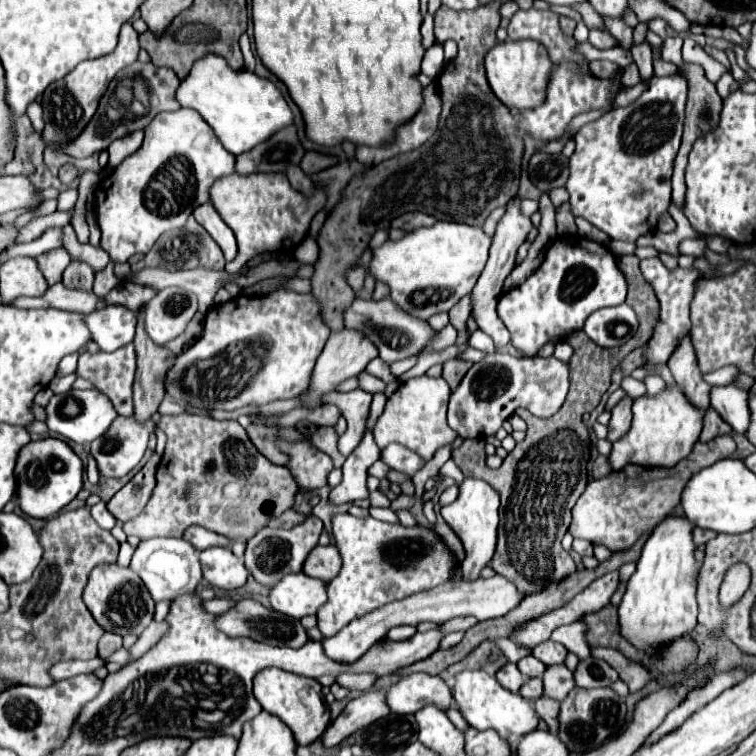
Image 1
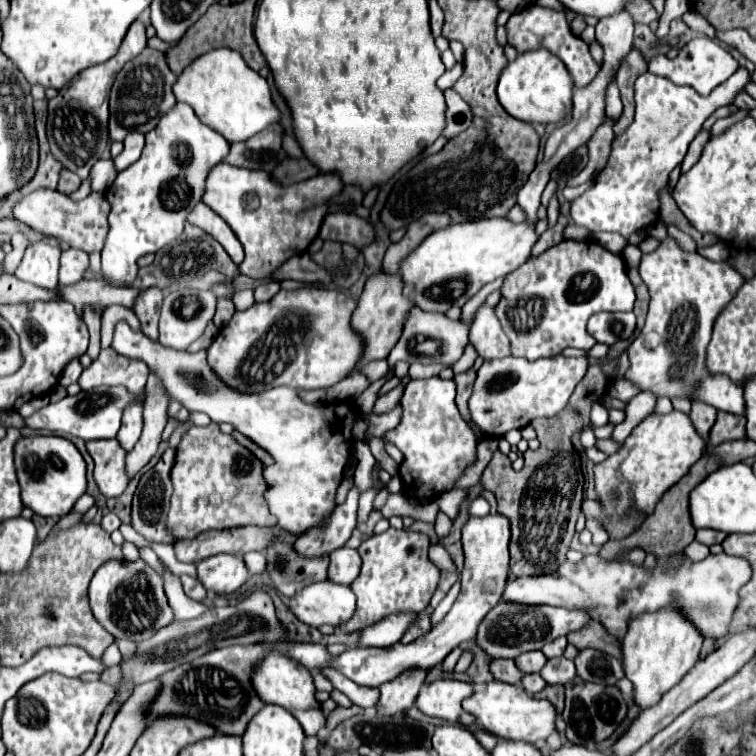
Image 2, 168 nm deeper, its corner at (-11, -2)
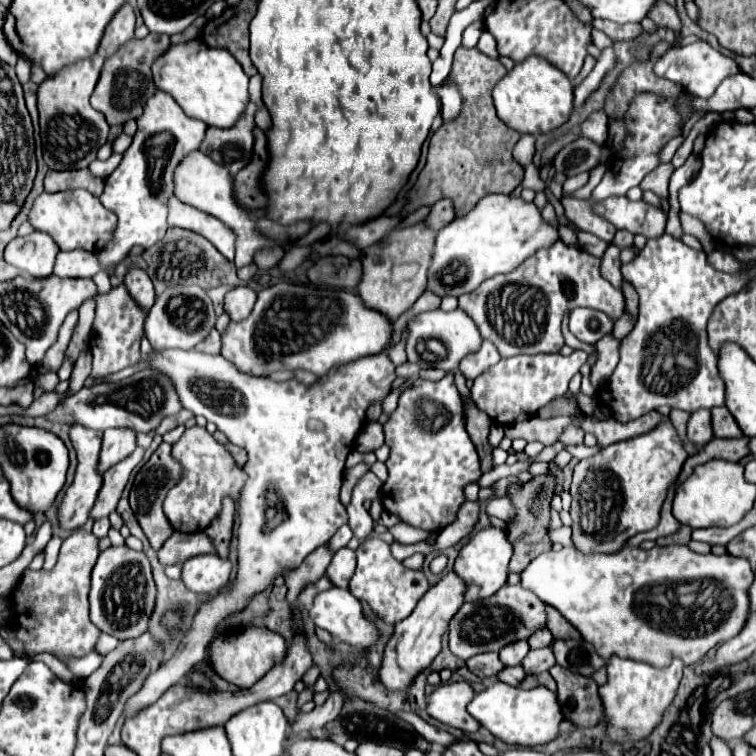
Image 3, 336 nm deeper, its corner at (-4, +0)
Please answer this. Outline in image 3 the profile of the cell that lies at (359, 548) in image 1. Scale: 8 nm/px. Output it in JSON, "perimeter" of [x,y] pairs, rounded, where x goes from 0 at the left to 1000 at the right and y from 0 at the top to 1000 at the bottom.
{"perimeter":[[[483,712],[472,725],[472,754],[464,765],[462,780],[475,796],[483,796],[501,820],[509,825],[525,825],[546,810],[552,796],[567,780],[567,770],[560,754],[541,754],[533,743],[520,738],[512,717],[504,712]]]}

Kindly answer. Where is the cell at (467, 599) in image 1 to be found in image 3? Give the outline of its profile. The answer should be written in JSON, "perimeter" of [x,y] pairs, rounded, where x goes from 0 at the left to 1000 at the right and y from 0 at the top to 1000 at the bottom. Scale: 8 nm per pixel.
{"perimeter":[[[866,722],[861,728],[848,728],[848,725],[824,725],[813,733],[771,733],[761,725],[742,725],[739,730],[721,730],[716,735],[710,735],[700,751],[694,751],[689,757],[689,775],[708,783],[718,796],[724,796],[726,802],[737,804],[753,823],[758,823],[761,831],[766,831],[769,841],[782,849],[790,862],[795,862],[795,868],[800,868],[800,873],[806,873],[808,865],[816,868],[832,868],[835,873],[853,873],[864,881],[880,881],[885,878],[885,868],[901,868],[901,873],[906,873],[906,878],[919,878],[925,876],[940,857],[946,857],[948,852],[975,841],[975,836],[983,831],[985,825],[985,815],[991,812],[991,791],[988,791],[988,778],[996,770],[996,754],[991,749],[991,743],[985,738],[972,738],[967,733],[959,735],[946,735],[946,733],[922,733],[917,728],[911,728],[909,722]]]}

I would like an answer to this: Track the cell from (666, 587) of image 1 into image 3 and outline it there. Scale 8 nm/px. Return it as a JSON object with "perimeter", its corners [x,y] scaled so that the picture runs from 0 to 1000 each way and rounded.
{"perimeter":[[[808,868],[803,876],[806,899],[795,907],[795,923],[800,931],[800,942],[806,950],[806,976],[811,981],[827,979],[845,979],[848,974],[858,971],[877,947],[877,939],[888,931],[890,918],[903,894],[903,873],[890,870],[885,881],[866,884],[853,876],[840,876],[819,868]]]}

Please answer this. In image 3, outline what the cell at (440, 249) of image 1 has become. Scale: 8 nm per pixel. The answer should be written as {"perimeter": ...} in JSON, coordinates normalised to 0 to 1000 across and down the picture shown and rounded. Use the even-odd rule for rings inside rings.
{"perimeter":[[[663,257],[642,259],[618,286],[602,288],[578,307],[565,384],[581,394],[626,386],[639,370],[681,357],[705,333],[724,328],[737,320],[737,315],[737,302],[718,291],[708,270]],[[607,354],[615,354],[615,360],[607,360]]]}

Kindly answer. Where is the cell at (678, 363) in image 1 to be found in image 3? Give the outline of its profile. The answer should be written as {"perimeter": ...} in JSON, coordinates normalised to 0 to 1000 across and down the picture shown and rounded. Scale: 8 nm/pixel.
{"perimeter":[[[927,540],[922,545],[914,548],[911,558],[909,558],[909,579],[919,587],[919,590],[933,590],[940,579],[943,579],[943,569],[940,569],[940,545]]]}

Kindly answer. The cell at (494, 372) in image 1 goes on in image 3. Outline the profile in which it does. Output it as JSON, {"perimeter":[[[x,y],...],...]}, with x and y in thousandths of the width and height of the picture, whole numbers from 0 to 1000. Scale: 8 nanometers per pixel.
{"perimeter":[[[761,463],[753,471],[745,468],[708,468],[708,471],[679,471],[660,476],[652,487],[642,489],[636,497],[626,503],[623,526],[655,561],[676,563],[681,558],[697,556],[708,550],[718,537],[724,537],[731,526],[745,524],[750,519],[753,503],[769,489],[776,479],[776,466]]]}

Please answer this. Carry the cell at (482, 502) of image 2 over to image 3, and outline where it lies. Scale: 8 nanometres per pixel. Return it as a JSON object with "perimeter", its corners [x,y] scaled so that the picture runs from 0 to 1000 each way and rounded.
{"perimeter":[[[665,656],[665,659],[649,659],[649,661],[644,664],[644,680],[647,680],[647,683],[655,683],[655,685],[660,685],[660,688],[673,690],[673,688],[681,683],[681,675],[679,675],[673,659]]]}

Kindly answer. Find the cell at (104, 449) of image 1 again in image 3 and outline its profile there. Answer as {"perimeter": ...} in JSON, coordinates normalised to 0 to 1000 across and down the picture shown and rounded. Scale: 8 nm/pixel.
{"perimeter":[[[94,566],[91,569],[91,579],[97,585],[97,593],[102,598],[102,627],[99,627],[99,635],[97,640],[91,643],[86,659],[83,659],[83,667],[78,669],[78,688],[81,688],[81,696],[86,701],[99,701],[104,696],[110,696],[118,685],[118,677],[128,661],[128,653],[134,648],[134,640],[136,640],[136,630],[131,624],[131,601],[134,601],[134,579],[136,579],[136,571],[123,571],[123,569],[115,569],[115,566]]]}

